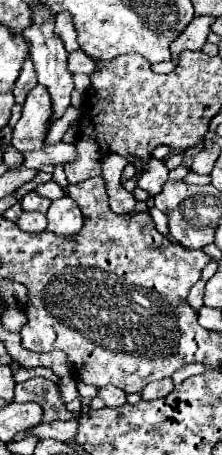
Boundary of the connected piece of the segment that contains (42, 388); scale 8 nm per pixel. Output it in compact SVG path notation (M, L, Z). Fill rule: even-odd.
M32 378L24 384L16 384L16 402L36 402L42 406L42 422L54 422L54 420L74 420L80 416L80 412L68 412L66 404L60 396L58 384L44 380L44 378Z

